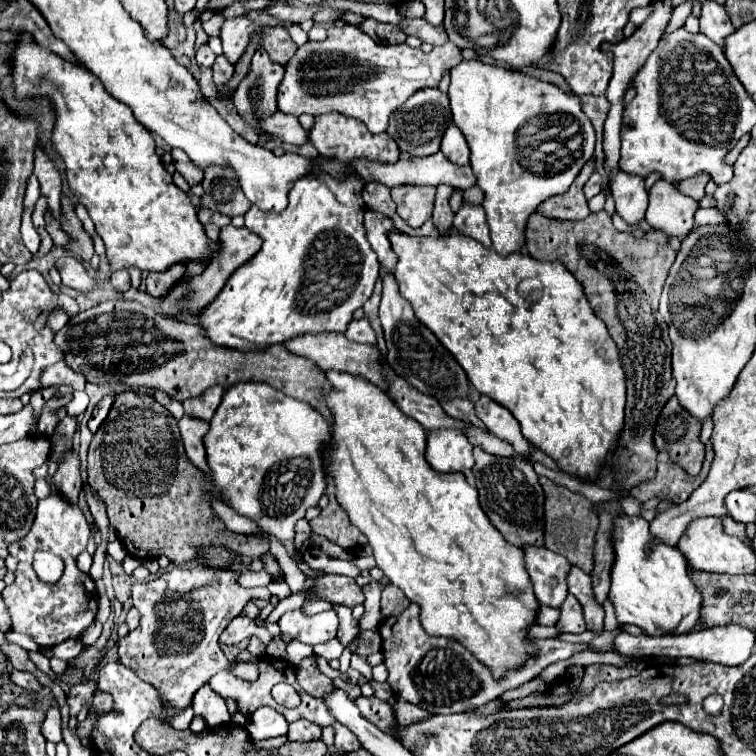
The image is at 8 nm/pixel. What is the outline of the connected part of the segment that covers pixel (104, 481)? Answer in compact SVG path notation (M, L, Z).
M128 390L128 392L120 392L120 394L116 396L116 400L114 400L114 404L112 404L112 408L110 408L110 414L106 416L106 420L102 422L102 426L100 426L98 432L94 434L92 444L90 444L90 450L88 450L88 484L90 484L90 486L100 494L100 498L106 502L110 526L116 530L118 540L124 544L124 548L128 550L128 554L134 556L134 558L148 560L148 558L166 556L172 564L180 566L180 564L188 564L188 562L196 560L196 558L200 556L202 550L206 550L206 548L218 548L218 546L220 546L220 548L234 550L234 552L238 552L238 554L242 554L242 556L248 556L248 558L252 558L252 560L256 560L256 558L260 558L264 552L268 552L268 542L266 542L264 538L260 538L260 536L234 534L234 532L226 530L224 522L222 522L222 520L210 510L210 504L208 504L208 500L204 498L204 488L208 488L214 496L216 496L216 488L212 488L212 480L210 480L210 476L204 478L204 474L202 474L202 472L200 472L200 470L198 470L198 468L186 458L184 444L182 444L182 440L180 440L180 432L178 432L178 424L176 424L176 420L172 418L172 414L170 414L162 404L158 404L158 402L154 400L152 394L138 394L138 392Z

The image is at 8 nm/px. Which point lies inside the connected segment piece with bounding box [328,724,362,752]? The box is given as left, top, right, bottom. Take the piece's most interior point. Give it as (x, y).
(346, 741)

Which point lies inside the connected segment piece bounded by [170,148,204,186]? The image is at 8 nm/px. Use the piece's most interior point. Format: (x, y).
(192, 174)

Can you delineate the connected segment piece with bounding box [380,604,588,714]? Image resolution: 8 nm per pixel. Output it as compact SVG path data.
M410 604L402 614L390 616L380 626L382 654L388 666L388 684L398 698L424 708L430 714L460 714L470 712L502 696L506 690L518 688L536 678L546 666L558 660L568 660L574 652L588 650L588 644L568 644L560 640L536 640L536 654L502 678L494 678L492 670L484 666L474 654L452 638L430 636L420 626L420 608Z

